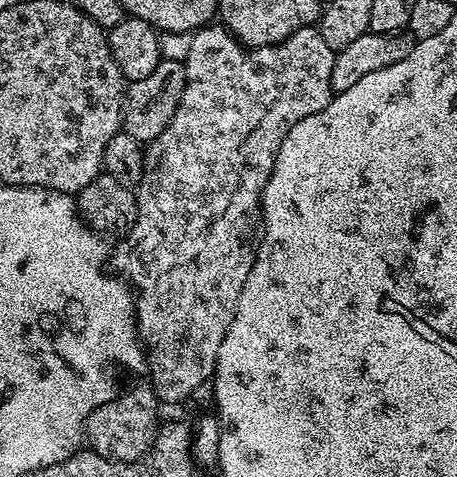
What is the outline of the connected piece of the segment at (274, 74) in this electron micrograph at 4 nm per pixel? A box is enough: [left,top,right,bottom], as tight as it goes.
[109,26,335,405]

